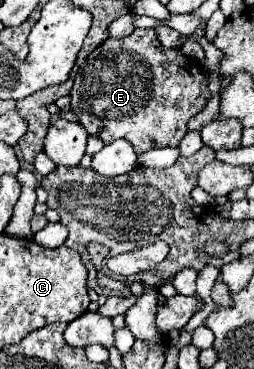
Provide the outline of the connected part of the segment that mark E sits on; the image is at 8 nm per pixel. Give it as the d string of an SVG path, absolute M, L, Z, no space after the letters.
M136 28L130 36L106 40L102 46L90 52L74 80L70 106L88 134L100 136L104 144L110 144L116 138L126 138L134 146L134 152L140 154L150 148L176 146L188 130L188 120L204 110L210 96L208 74L200 62L194 64L194 60L186 60L180 50L164 48L154 28Z

